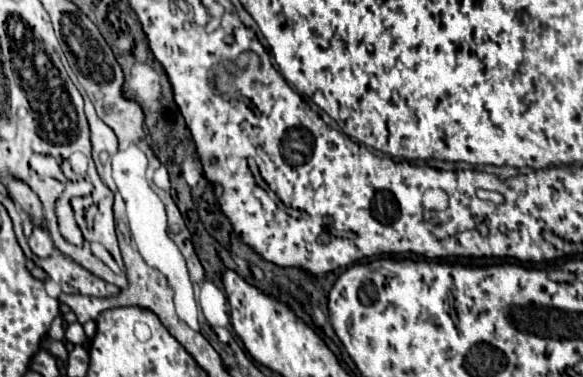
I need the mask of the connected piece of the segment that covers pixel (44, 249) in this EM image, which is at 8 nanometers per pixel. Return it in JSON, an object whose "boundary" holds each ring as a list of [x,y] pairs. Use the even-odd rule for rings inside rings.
{"boundary":[[[33,228],[33,234],[29,238],[29,246],[31,246],[31,252],[39,258],[49,258],[51,256],[51,250],[53,250],[53,240],[49,236],[47,230],[43,228]]]}

